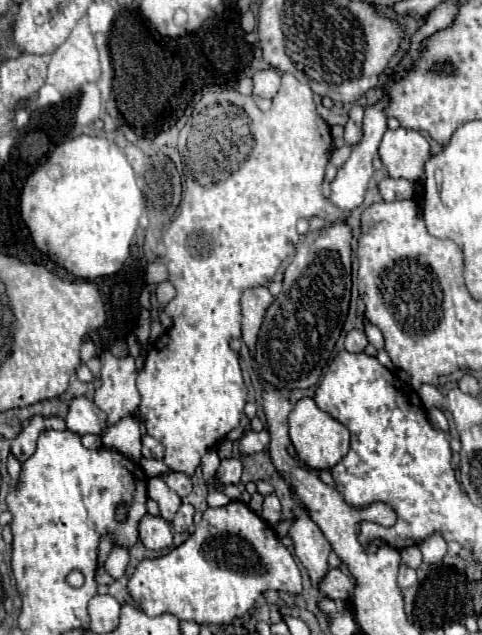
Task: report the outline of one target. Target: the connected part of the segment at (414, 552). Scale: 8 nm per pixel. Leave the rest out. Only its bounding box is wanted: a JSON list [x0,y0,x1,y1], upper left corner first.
[401,546,421,568]

